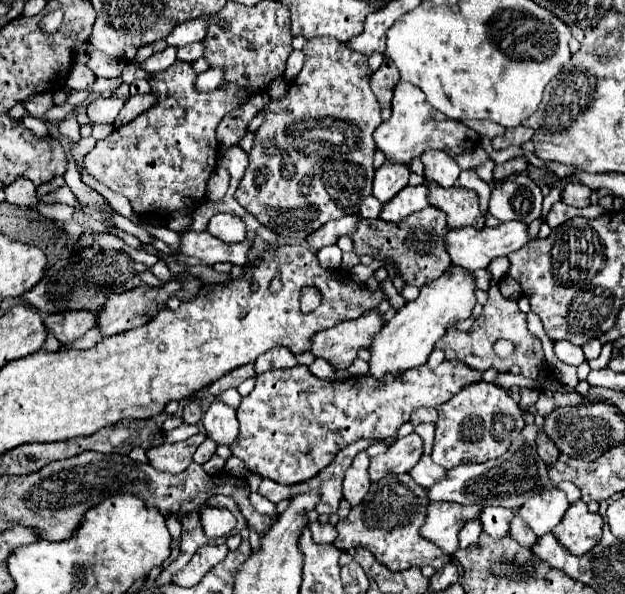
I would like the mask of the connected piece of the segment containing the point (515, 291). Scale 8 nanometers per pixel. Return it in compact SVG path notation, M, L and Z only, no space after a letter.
M503 277L501 281L499 281L499 289L501 289L501 293L503 293L503 297L513 297L513 299L519 299L523 293L521 293L521 287L519 287L519 283L513 279L513 277Z

